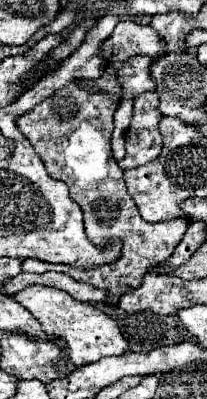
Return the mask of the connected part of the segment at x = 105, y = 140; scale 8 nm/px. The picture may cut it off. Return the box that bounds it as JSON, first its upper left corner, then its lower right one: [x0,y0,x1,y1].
[16,80,188,306]

